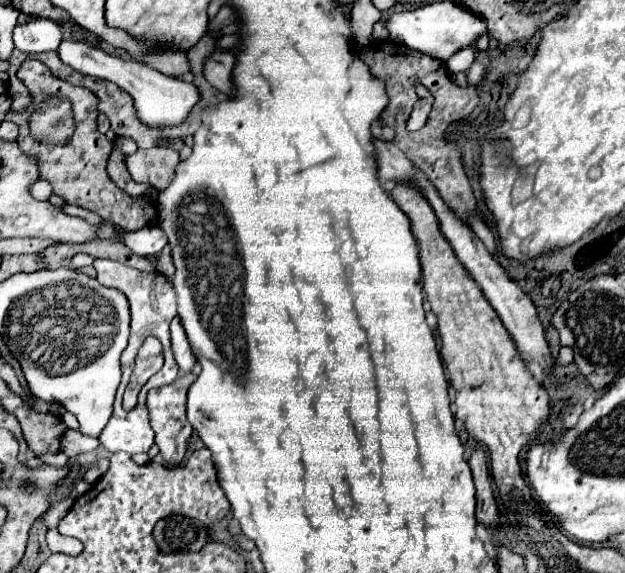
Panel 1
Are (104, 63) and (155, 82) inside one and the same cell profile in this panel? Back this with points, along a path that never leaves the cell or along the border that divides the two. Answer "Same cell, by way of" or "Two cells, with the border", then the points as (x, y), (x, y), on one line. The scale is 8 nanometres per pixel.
Same cell, by way of (132, 77)

